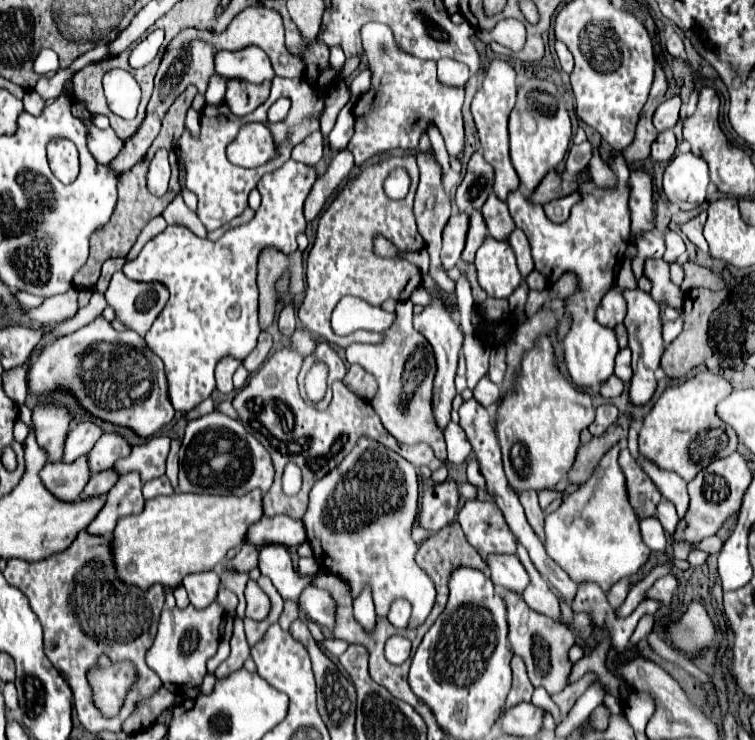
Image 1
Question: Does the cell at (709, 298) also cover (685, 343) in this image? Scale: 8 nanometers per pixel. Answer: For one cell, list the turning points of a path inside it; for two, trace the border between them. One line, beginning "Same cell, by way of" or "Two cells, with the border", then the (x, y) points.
Same cell, by way of (695, 316)

